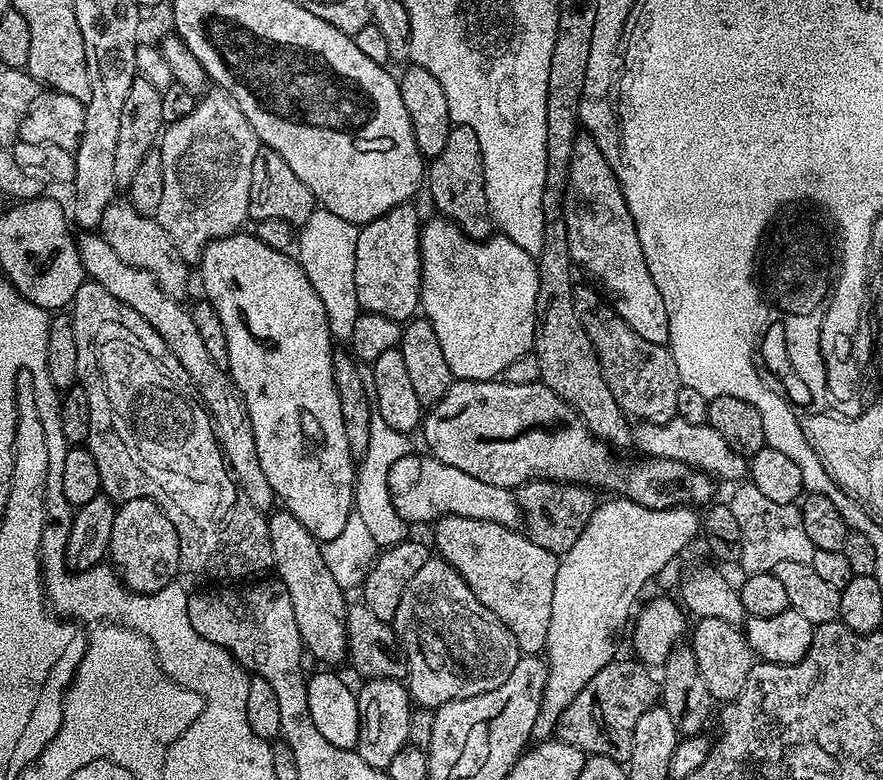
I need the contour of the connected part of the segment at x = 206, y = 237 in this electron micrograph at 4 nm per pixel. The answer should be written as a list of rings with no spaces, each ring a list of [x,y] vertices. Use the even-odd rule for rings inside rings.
[[[213,87],[211,90],[204,92],[204,94],[195,101],[191,114],[178,121],[169,123],[167,127],[163,129],[162,135],[158,140],[158,151],[162,158],[162,206],[158,206],[158,214],[155,216],[155,220],[160,223],[162,230],[166,230],[166,234],[174,242],[178,254],[182,254],[182,258],[188,265],[195,265],[197,261],[199,261],[207,244],[211,244],[214,240],[220,240],[223,236],[233,236],[233,234],[241,231],[241,229],[245,227],[244,220],[247,221],[249,219],[248,203],[250,202],[250,186],[252,185],[254,158],[258,154],[258,150],[261,146],[261,142],[254,134],[254,130],[250,126],[246,114],[242,114],[238,102],[234,102],[234,98],[231,94],[225,92],[223,88]]]

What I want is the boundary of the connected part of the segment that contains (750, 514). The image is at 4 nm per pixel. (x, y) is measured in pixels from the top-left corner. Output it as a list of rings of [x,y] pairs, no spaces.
[[[744,482],[739,485],[740,488],[730,499],[730,507],[734,518],[738,521],[738,527],[742,530],[742,554],[740,555],[739,567],[744,567],[745,573],[753,572],[772,572],[778,562],[802,562],[811,564],[816,548],[810,542],[810,537],[806,534],[806,526],[802,526],[802,514],[796,504],[783,504],[774,502],[770,498],[765,498],[758,491],[758,486],[750,482]]]

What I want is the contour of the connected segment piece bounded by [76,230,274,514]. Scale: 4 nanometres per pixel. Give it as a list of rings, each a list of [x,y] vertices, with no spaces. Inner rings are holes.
[[[81,231],[76,245],[80,251],[85,277],[91,283],[102,286],[102,290],[110,290],[110,294],[114,294],[118,302],[130,306],[130,310],[138,310],[138,314],[142,314],[142,318],[146,318],[146,322],[154,326],[161,344],[168,347],[174,358],[178,358],[182,370],[196,389],[200,403],[207,408],[208,415],[212,418],[216,441],[220,444],[220,453],[224,455],[224,463],[231,472],[232,479],[236,481],[250,506],[265,514],[271,513],[274,508],[274,493],[258,462],[258,446],[254,442],[254,426],[250,422],[250,410],[246,410],[246,398],[242,398],[242,390],[238,390],[226,369],[217,366],[210,359],[210,353],[206,351],[206,345],[202,343],[198,329],[194,326],[191,311],[187,307],[183,308],[177,297],[167,296],[151,272],[122,262],[122,258],[114,254],[114,246],[110,246],[110,242],[106,242],[99,231]]]

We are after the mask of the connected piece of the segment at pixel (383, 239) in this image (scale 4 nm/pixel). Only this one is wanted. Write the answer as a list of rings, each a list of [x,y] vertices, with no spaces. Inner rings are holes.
[[[411,203],[400,204],[382,213],[376,220],[363,225],[357,234],[354,283],[358,302],[365,312],[382,314],[382,318],[407,322],[417,315],[420,305],[420,231],[422,217],[412,209]]]

